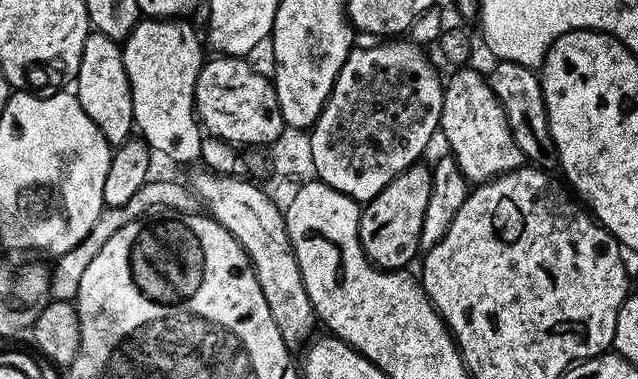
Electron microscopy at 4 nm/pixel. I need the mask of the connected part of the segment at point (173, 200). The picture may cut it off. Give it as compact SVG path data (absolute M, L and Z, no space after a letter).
M150 179L144 183L138 192L134 194L121 206L106 207L101 211L99 217L95 221L95 225L91 227L90 233L76 246L75 250L69 250L67 254L58 256L56 267L53 271L51 279L51 287L49 293L53 299L74 300L79 289L79 281L82 280L83 272L87 266L91 265L91 260L100 252L108 240L115 235L123 227L123 225L138 222L140 216L153 210L155 211L175 211L182 217L189 218L204 214L204 203L202 199L192 191L190 186L185 186L175 181L165 181L163 179Z

